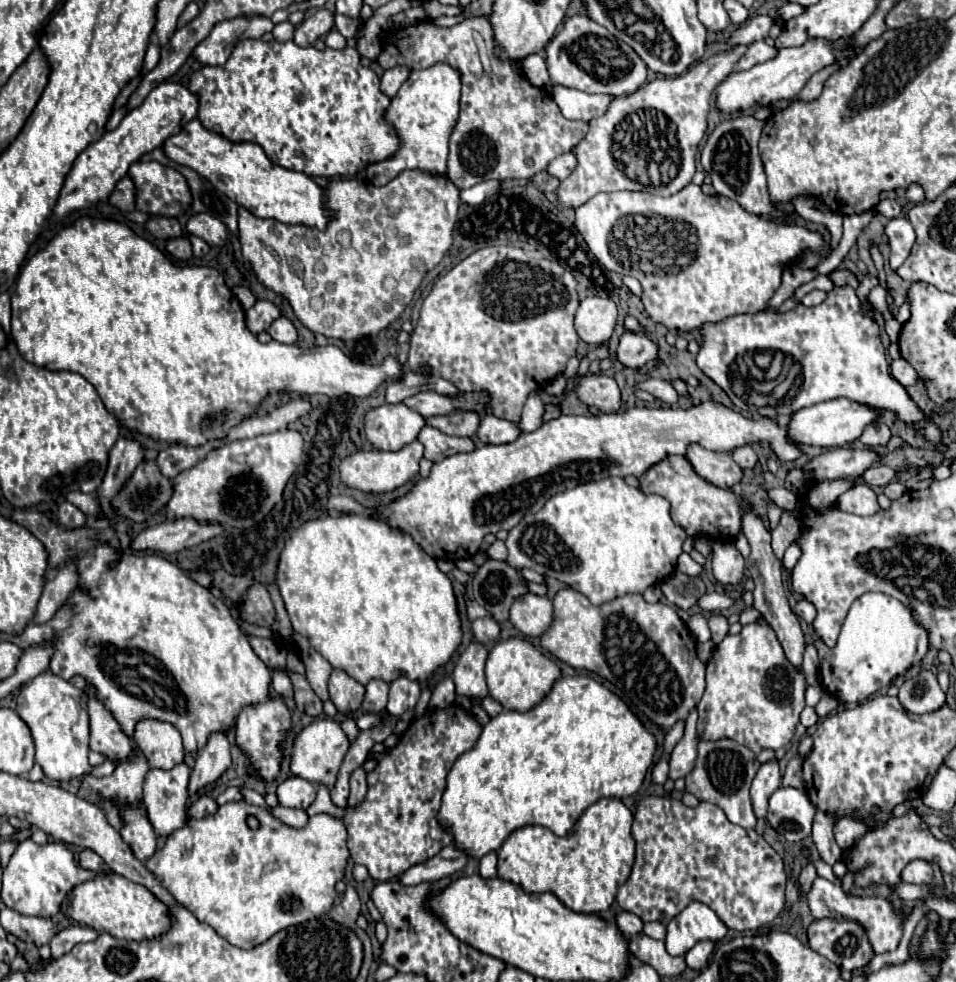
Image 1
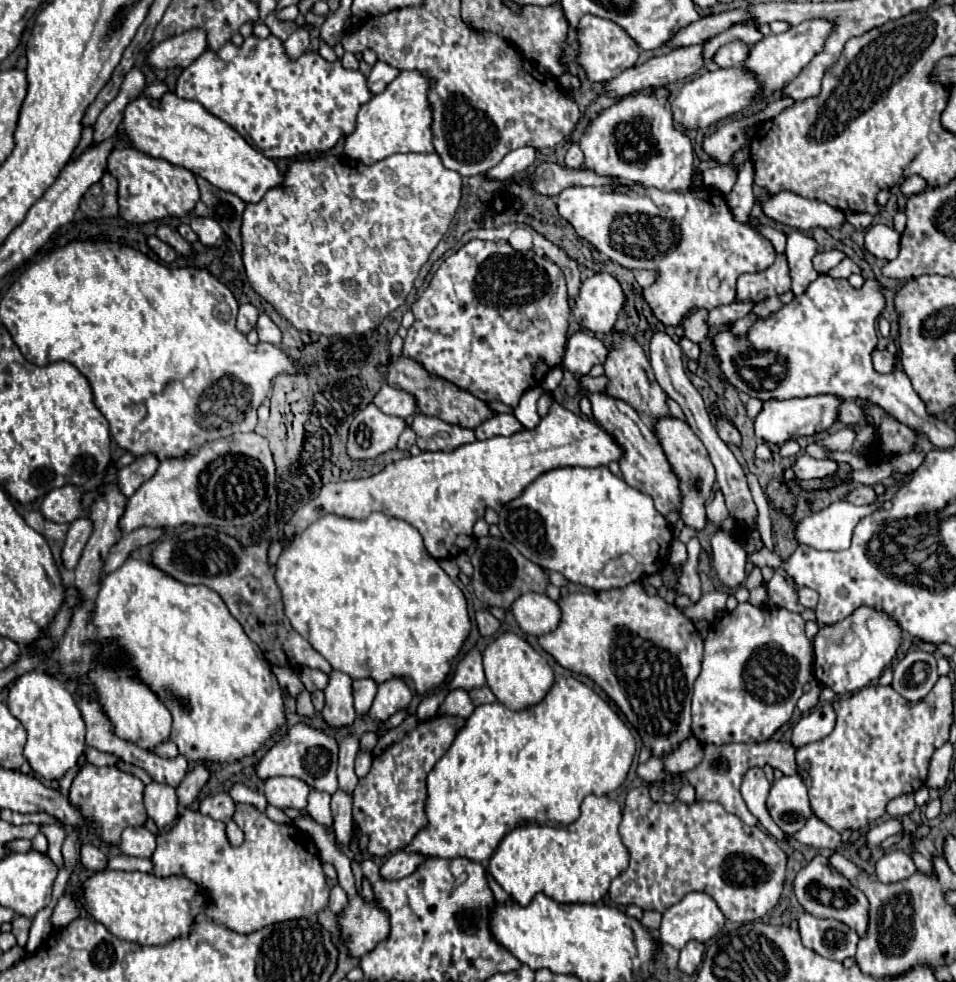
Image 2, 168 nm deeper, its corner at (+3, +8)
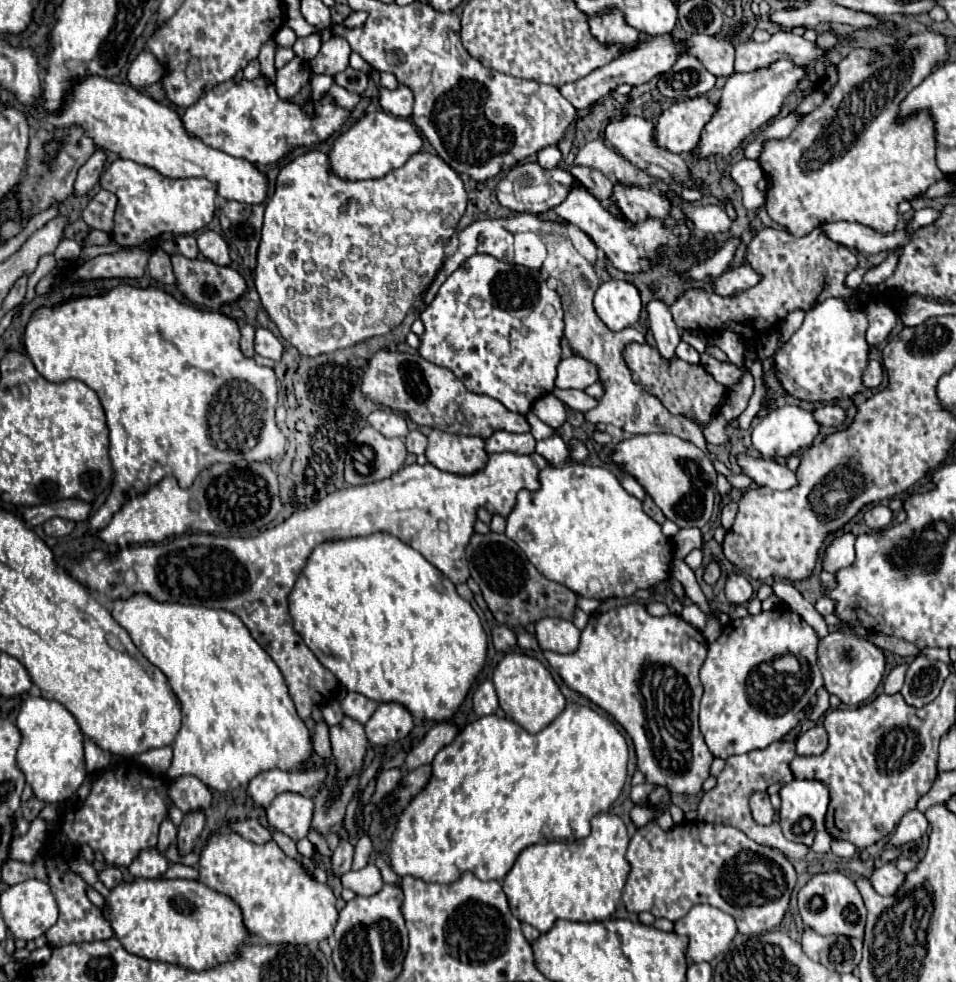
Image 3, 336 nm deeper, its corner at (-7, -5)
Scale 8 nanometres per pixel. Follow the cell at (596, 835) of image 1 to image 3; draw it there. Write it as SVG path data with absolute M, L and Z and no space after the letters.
M598 813L596 817L592 817L592 833L586 839L580 839L574 843L548 841L548 843L538 843L538 845L526 847L518 855L514 867L510 869L510 873L506 875L506 879L502 883L512 913L520 921L536 927L540 933L550 931L550 927L554 927L554 923L558 919L584 921L584 923L608 919L616 911L616 905L620 903L620 895L622 895L626 877L630 873L630 865L626 861L628 841L630 839L628 839L626 825L622 823L622 819L618 815Z

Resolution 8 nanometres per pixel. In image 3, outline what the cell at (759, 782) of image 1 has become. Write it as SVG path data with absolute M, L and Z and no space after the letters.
M754 793L750 797L750 811L758 825L770 825L774 819L774 809L772 809L770 797L766 793Z

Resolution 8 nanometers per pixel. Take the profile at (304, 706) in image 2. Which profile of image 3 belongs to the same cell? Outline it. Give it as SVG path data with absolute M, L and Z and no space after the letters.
M318 723L316 725L312 743L314 743L314 751L316 751L316 755L320 759L332 757L332 749L330 749L330 741L328 741L328 725L326 723Z

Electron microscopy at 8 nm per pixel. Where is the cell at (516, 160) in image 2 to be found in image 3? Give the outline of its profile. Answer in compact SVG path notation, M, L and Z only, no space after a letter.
M544 147L542 151L538 151L538 163L544 167L544 169L552 169L560 163L562 159L562 153L558 147Z

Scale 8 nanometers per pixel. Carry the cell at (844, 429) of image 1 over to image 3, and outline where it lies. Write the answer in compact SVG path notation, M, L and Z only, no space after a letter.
M778 407L752 429L752 445L762 457L788 457L810 447L818 435L818 423L800 407Z

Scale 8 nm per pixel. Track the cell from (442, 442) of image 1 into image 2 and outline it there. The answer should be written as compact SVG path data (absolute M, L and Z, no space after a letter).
M416 414L412 422L412 430L416 432L420 450L454 450L462 444L474 442L474 432L468 428L446 424L440 418L430 418L424 414Z

